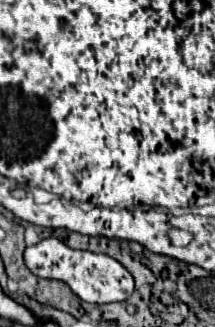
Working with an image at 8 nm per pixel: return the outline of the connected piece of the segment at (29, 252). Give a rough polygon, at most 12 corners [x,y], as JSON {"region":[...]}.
{"region":[[58,238],[26,248],[38,278],[62,280],[84,302],[124,302],[130,272]]}

